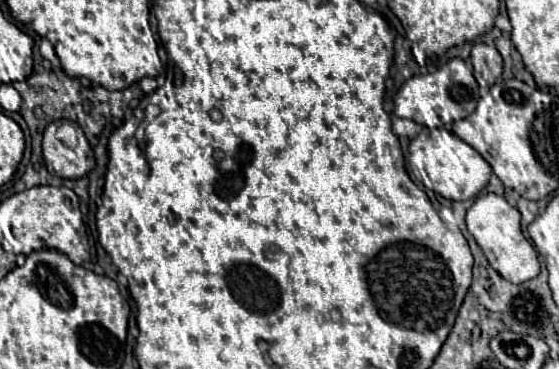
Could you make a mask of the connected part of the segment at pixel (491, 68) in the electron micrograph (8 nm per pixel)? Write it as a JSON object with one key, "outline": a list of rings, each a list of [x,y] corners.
{"outline":[[[484,42],[474,44],[470,60],[472,60],[474,70],[480,72],[482,78],[488,84],[494,84],[500,78],[500,74],[502,74],[502,56],[494,46],[488,46]]]}

